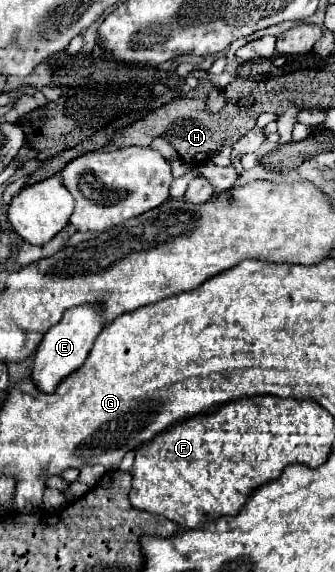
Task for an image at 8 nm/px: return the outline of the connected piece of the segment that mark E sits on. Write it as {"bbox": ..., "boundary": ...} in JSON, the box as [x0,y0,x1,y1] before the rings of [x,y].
{"bbox":[31,304,105,392],"boundary":[[[83,304],[83,306],[75,306],[71,310],[67,310],[61,318],[61,322],[53,328],[49,328],[49,332],[43,336],[39,348],[37,348],[37,358],[35,358],[35,366],[31,372],[31,378],[35,380],[35,384],[43,390],[43,392],[53,392],[57,382],[61,382],[61,378],[65,378],[67,374],[71,374],[73,370],[77,370],[89,356],[95,338],[101,334],[101,330],[105,328],[105,320],[103,320],[103,308],[99,308],[101,304]]]}

